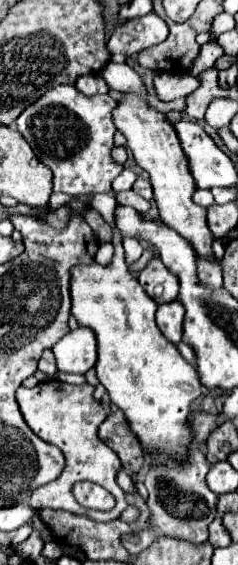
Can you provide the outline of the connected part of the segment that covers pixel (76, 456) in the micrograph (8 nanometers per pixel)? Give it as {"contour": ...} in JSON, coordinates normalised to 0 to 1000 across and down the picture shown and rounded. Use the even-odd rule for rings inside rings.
{"contour":[[[239,671],[172,674],[139,688],[113,688],[113,685],[80,685],[71,688],[71,713],[88,720],[105,749],[139,759],[139,766],[155,773],[172,773],[181,781],[248,791],[265,798],[265,805],[273,805],[273,830],[265,830],[265,837],[223,855],[155,862],[130,873],[122,894],[147,904],[164,904],[181,897],[273,901],[273,904],[298,904],[315,912],[366,912],[391,922],[450,926],[450,922],[492,919],[508,912],[508,904],[525,904],[525,897],[534,897],[525,869],[492,858],[492,834],[508,830],[508,816],[408,773],[408,759],[441,745],[450,731],[424,720],[424,713],[391,703],[391,692],[399,692],[399,685],[374,681],[374,678],[357,678],[357,681],[290,681],[290,678],[256,678]],[[324,851],[382,851],[382,855],[408,855],[408,858],[441,862],[492,883],[483,901],[466,901],[466,904],[399,904],[399,901],[340,897],[315,887],[307,869],[298,869]]]}

